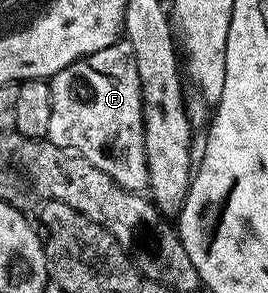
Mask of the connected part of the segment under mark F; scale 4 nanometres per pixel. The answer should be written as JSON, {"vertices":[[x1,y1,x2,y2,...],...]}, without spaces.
{"vertices":[[121,39,116,45,105,47,105,51,97,51,93,55,77,59,69,67,57,71,54,77,50,78,49,84,51,86,51,98,53,99,53,111,49,114,49,131,46,140,52,141,54,145,62,149,77,151,79,156,89,163,93,163,93,167,97,167,109,174,123,189,128,189,134,193,143,193,149,185,147,180,147,156,145,155,145,127,143,126,143,84,139,82,137,63,130,43,125,39]]}

